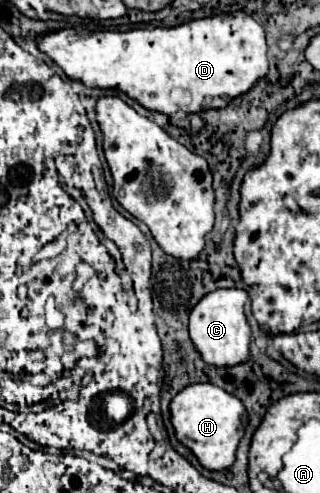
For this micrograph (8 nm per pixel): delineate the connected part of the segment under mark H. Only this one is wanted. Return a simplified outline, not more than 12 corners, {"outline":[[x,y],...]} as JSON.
{"outline":[[211,383],[169,403],[175,439],[209,471],[233,465],[241,401]]}

